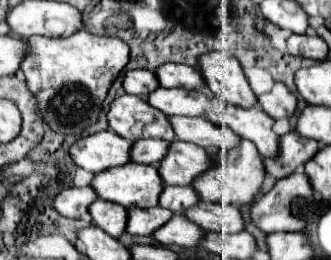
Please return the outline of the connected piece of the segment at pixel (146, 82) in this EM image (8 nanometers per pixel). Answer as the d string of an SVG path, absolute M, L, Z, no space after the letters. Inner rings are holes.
M137 69L137 71L127 71L125 73L125 81L123 81L123 89L131 95L139 95L139 97L147 97L149 93L153 93L159 87L159 81L155 77L153 71L147 69Z

